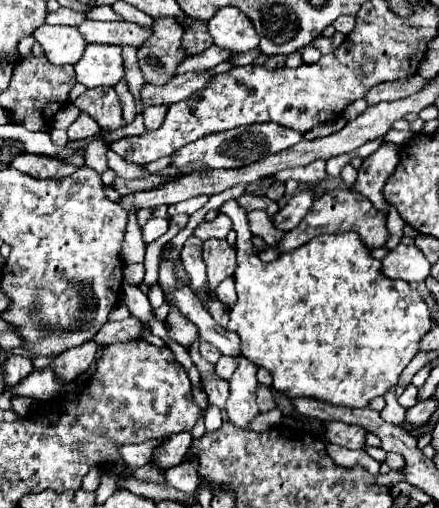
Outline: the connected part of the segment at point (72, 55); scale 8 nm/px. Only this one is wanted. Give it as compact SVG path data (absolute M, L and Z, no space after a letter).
M42 25L32 35L42 45L48 61L54 65L78 63L88 45L76 27L66 25Z

